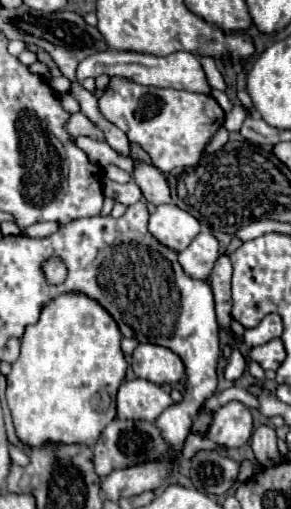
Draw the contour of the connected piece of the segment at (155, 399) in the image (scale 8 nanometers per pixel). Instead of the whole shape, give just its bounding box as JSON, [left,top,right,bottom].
[117,379,173,421]

